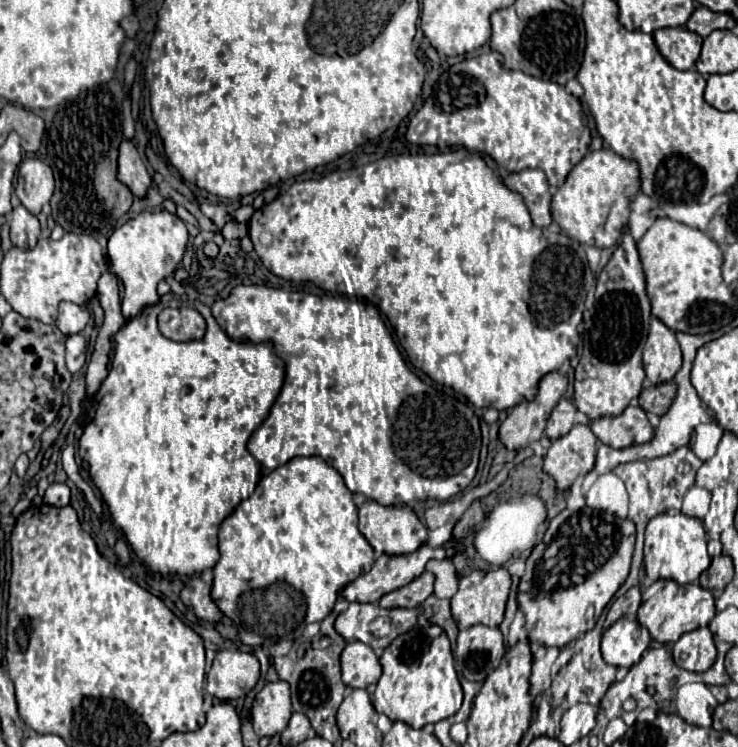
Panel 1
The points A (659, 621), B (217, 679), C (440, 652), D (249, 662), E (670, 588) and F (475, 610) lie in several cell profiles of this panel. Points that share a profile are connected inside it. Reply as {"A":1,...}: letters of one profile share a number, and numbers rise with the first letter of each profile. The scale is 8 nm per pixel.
{"A":1,"B":2,"C":3,"D":2,"E":1,"F":4}

